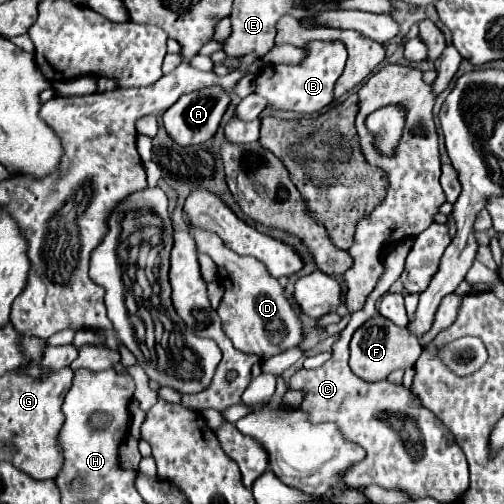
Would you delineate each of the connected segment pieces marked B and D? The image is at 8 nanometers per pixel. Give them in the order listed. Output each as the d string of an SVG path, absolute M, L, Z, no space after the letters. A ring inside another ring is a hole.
M312 41L306 49L308 49L308 57L304 59L304 63L272 67L272 85L264 89L258 87L258 93L268 99L270 107L308 115L308 113L322 111L334 101L334 83L344 71L346 47L342 47L342 43L338 41L334 43Z
M184 219L196 239L196 247L200 253L212 257L218 265L218 281L224 287L224 297L218 307L218 315L224 323L224 331L230 337L232 345L242 353L252 353L262 359L270 359L290 347L298 347L304 341L304 329L298 313L292 303L284 295L284 287L280 283L272 283L272 275L256 257L242 257L230 251L222 239L206 229L192 227L188 219Z

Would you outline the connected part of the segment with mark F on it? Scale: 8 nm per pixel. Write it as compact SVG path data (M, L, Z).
M374 315L366 321L350 341L350 369L364 381L386 379L394 369L412 367L422 353L420 337L412 335L408 329L400 329L382 315Z

